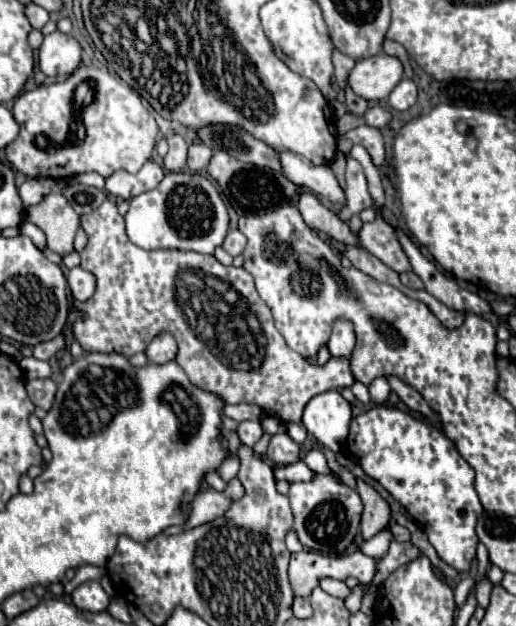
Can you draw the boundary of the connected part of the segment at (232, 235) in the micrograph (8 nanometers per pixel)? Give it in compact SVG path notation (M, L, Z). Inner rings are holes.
M236 229L236 231L228 231L222 247L224 247L224 251L228 251L232 257L236 257L236 255L240 255L240 253L244 251L244 247L246 247L246 237L244 237L238 229Z

